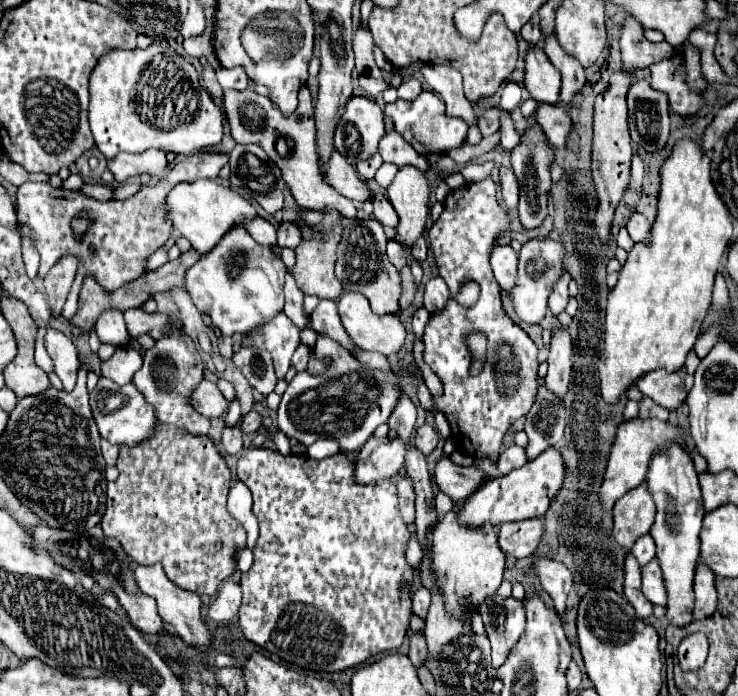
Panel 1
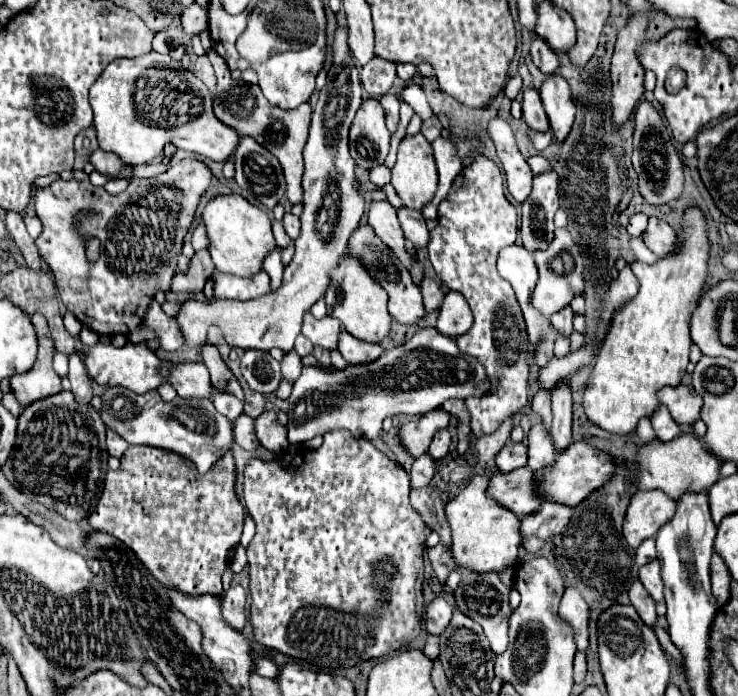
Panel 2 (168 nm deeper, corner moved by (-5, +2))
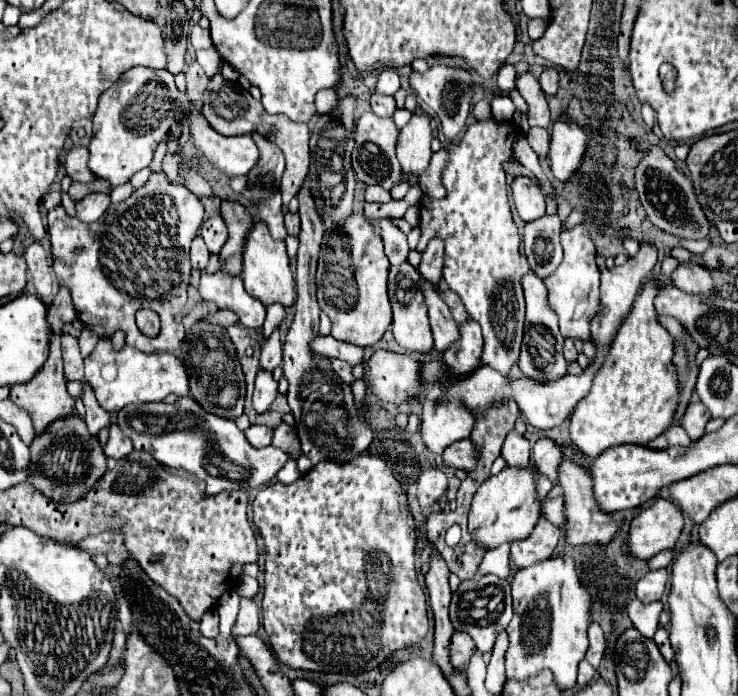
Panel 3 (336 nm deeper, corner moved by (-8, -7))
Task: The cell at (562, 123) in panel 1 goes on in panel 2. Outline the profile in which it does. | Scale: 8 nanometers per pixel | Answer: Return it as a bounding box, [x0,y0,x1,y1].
[522,87,550,131]

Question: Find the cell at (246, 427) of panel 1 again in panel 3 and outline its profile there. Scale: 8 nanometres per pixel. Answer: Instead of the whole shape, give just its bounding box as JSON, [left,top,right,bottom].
[271,422,301,460]

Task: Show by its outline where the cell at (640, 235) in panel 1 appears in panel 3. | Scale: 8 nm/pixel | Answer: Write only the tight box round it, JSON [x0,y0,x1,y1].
[669,262,715,296]

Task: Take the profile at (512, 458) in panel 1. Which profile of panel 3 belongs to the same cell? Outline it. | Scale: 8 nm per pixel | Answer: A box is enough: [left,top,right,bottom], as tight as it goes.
[501,432,531,468]

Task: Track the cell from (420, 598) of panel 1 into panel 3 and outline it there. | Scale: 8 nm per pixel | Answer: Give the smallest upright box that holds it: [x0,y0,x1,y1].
[449,630,475,666]

